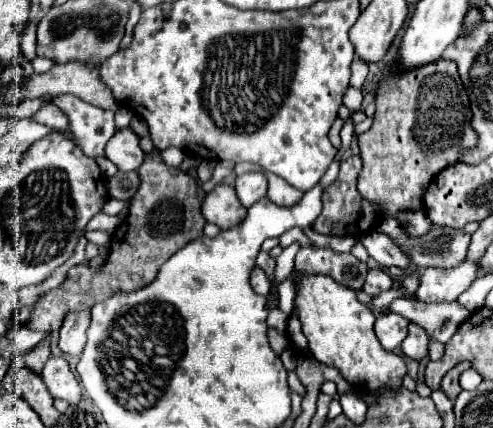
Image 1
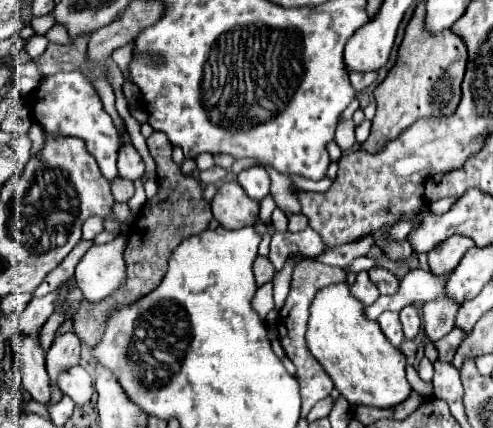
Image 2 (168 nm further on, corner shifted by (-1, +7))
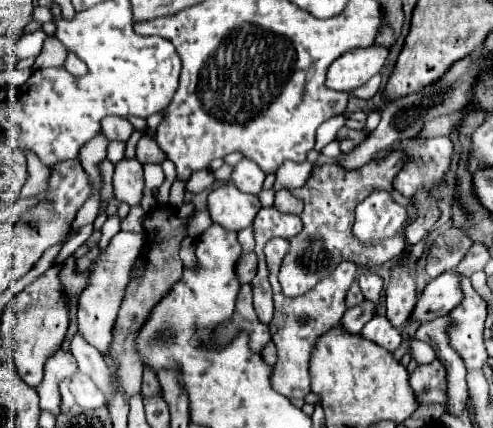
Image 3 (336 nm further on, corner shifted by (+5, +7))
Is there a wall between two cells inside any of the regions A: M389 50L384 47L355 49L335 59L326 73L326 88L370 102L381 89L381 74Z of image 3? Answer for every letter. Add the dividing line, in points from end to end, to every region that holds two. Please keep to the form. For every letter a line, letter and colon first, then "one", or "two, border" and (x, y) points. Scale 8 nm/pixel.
A: two, border (379, 73), (374, 74), (364, 84), (358, 86), (352, 94)

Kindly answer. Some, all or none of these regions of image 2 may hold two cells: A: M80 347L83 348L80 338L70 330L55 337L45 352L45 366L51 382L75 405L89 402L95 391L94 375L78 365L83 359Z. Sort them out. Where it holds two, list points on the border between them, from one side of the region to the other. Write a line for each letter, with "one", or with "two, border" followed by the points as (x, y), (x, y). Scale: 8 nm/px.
A: two, border (77, 365), (73, 364), (63, 369), (54, 379), (54, 382)

